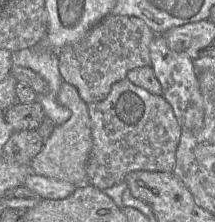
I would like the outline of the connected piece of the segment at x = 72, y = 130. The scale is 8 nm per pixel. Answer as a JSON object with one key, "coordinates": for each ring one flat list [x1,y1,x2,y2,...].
{"coordinates":[[66,82,62,83,57,97,59,103,71,111,71,117,65,123,55,126,41,151,30,162,31,173,66,181,76,187,89,185,86,163,92,148,92,134,88,105,81,99,77,89]]}

